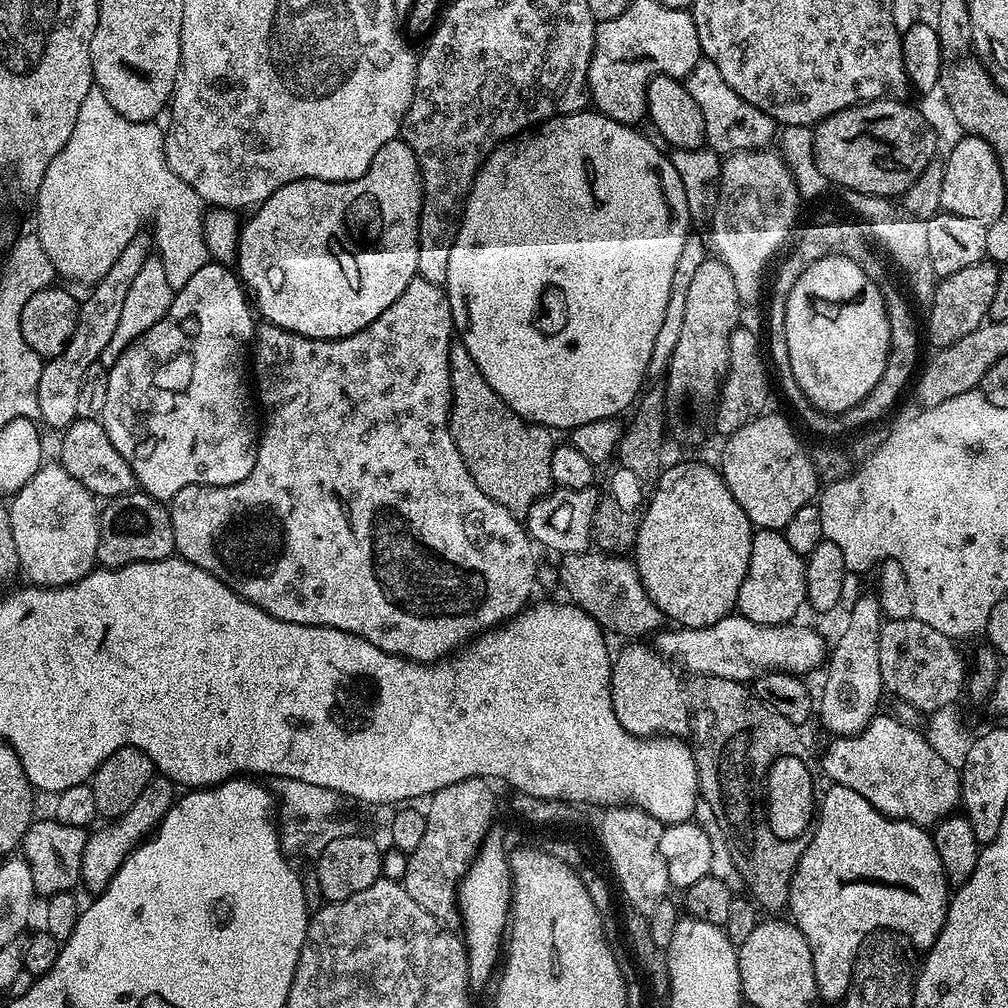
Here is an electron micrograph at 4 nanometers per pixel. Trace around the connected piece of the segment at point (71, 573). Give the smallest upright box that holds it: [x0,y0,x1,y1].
[8,462,101,588]

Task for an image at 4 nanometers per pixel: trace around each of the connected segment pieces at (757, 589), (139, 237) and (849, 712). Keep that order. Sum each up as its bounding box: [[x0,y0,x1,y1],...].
[[736,528,806,624],[38,234,153,430],[818,594,886,737]]

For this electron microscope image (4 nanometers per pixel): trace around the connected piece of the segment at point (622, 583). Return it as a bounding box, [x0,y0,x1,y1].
[560,550,666,638]

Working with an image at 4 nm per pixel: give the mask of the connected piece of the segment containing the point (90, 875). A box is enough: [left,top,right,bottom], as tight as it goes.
[80,775,178,895]

